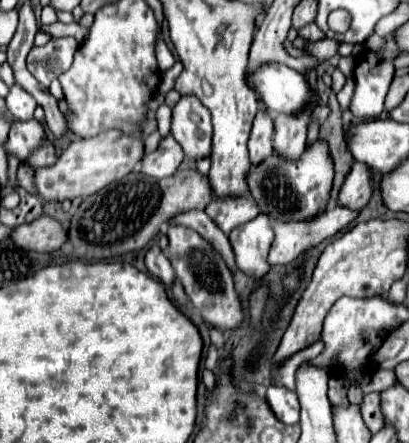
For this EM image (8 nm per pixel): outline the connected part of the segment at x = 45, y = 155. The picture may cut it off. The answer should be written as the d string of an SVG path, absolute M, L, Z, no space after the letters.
M49 141L49 143L43 143L43 147L39 147L39 151L35 151L35 155L31 155L31 159L25 163L29 163L33 169L41 169L41 167L53 165L57 159L59 155L53 147L53 141Z

